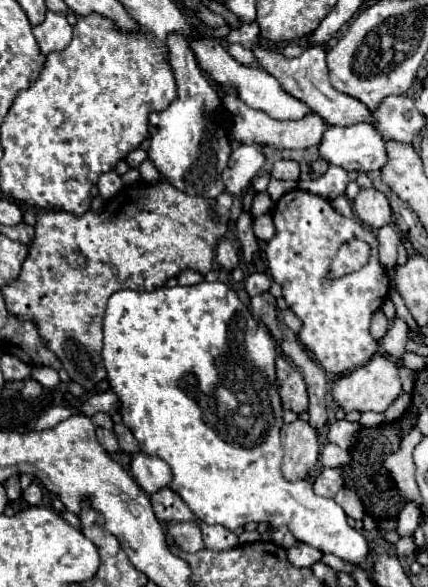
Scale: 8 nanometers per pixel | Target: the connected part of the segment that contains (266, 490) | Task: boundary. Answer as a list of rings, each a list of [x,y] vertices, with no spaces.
[[[200,282],[194,286],[162,286],[156,290],[118,290],[108,298],[108,308],[104,314],[104,350],[102,350],[102,360],[108,370],[108,382],[112,390],[120,398],[120,414],[124,424],[132,430],[132,434],[138,438],[142,452],[150,456],[162,458],[174,474],[174,480],[170,488],[182,496],[182,500],[190,506],[194,516],[198,516],[206,524],[222,524],[228,530],[236,530],[248,522],[268,522],[270,528],[278,526],[288,526],[290,532],[304,544],[318,548],[322,552],[330,552],[342,560],[358,564],[362,570],[374,568],[372,564],[372,548],[368,540],[352,526],[346,522],[344,510],[334,502],[334,498],[322,498],[312,492],[312,484],[308,480],[296,480],[288,482],[280,474],[280,464],[282,464],[282,444],[280,444],[280,428],[282,428],[282,406],[280,406],[280,396],[276,390],[276,378],[274,378],[274,360],[276,360],[276,342],[272,340],[270,332],[266,328],[258,328],[258,322],[252,318],[248,308],[242,304],[238,294],[224,282]]]

